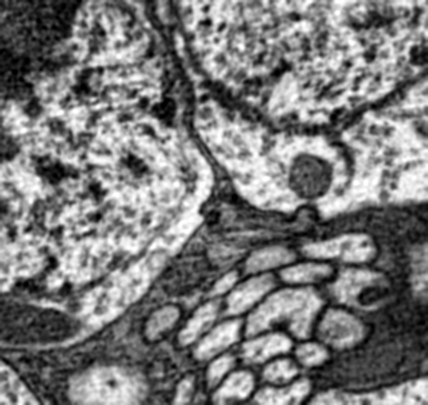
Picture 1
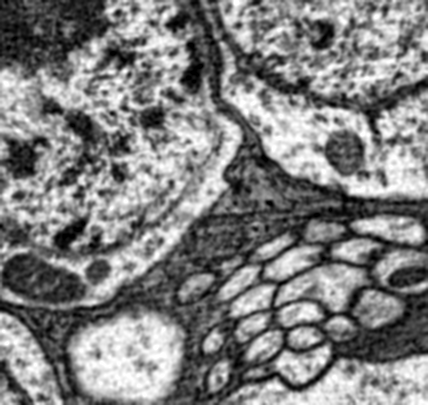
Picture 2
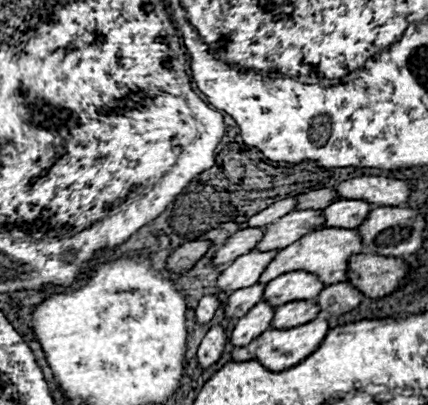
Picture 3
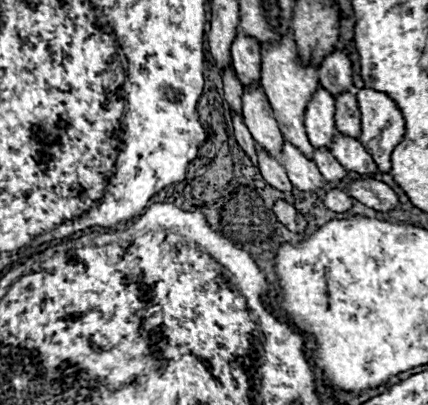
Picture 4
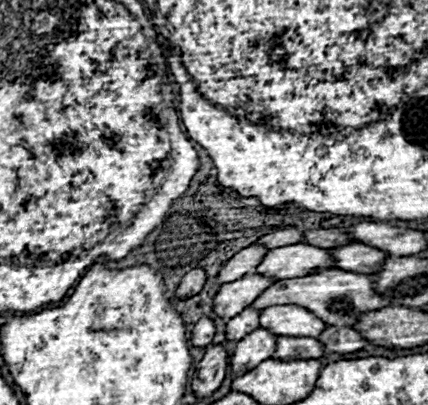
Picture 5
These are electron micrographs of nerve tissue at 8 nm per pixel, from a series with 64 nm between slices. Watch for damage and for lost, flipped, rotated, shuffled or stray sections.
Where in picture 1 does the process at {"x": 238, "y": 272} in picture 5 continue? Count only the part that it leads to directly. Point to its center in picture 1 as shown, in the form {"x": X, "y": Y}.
{"x": 205, "y": 317}

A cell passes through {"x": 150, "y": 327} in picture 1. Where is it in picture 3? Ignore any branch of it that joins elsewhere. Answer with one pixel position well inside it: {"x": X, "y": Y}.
{"x": 185, "y": 257}

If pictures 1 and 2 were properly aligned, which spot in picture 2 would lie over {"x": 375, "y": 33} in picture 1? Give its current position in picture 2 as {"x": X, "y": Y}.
{"x": 420, "y": 4}

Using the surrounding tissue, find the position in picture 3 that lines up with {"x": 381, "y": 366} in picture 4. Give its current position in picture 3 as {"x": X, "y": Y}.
{"x": 47, "y": 342}

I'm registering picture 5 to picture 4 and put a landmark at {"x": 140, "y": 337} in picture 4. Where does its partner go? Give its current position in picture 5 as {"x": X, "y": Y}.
{"x": 64, "y": 131}

